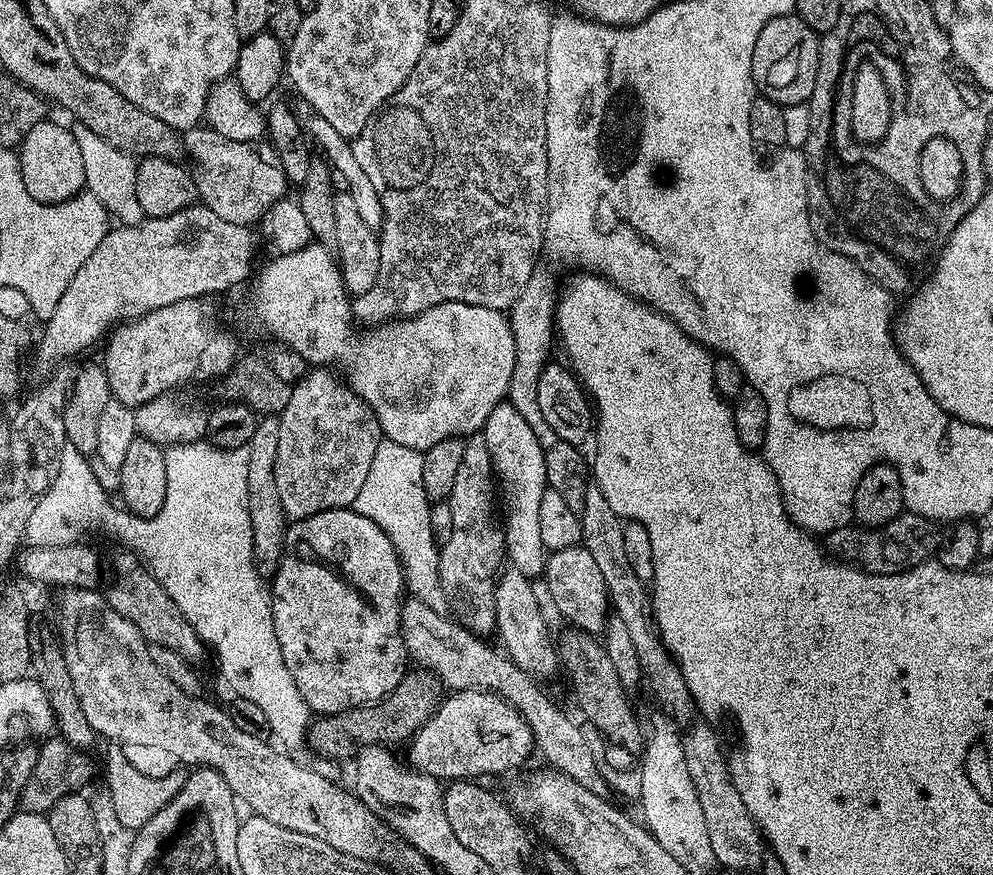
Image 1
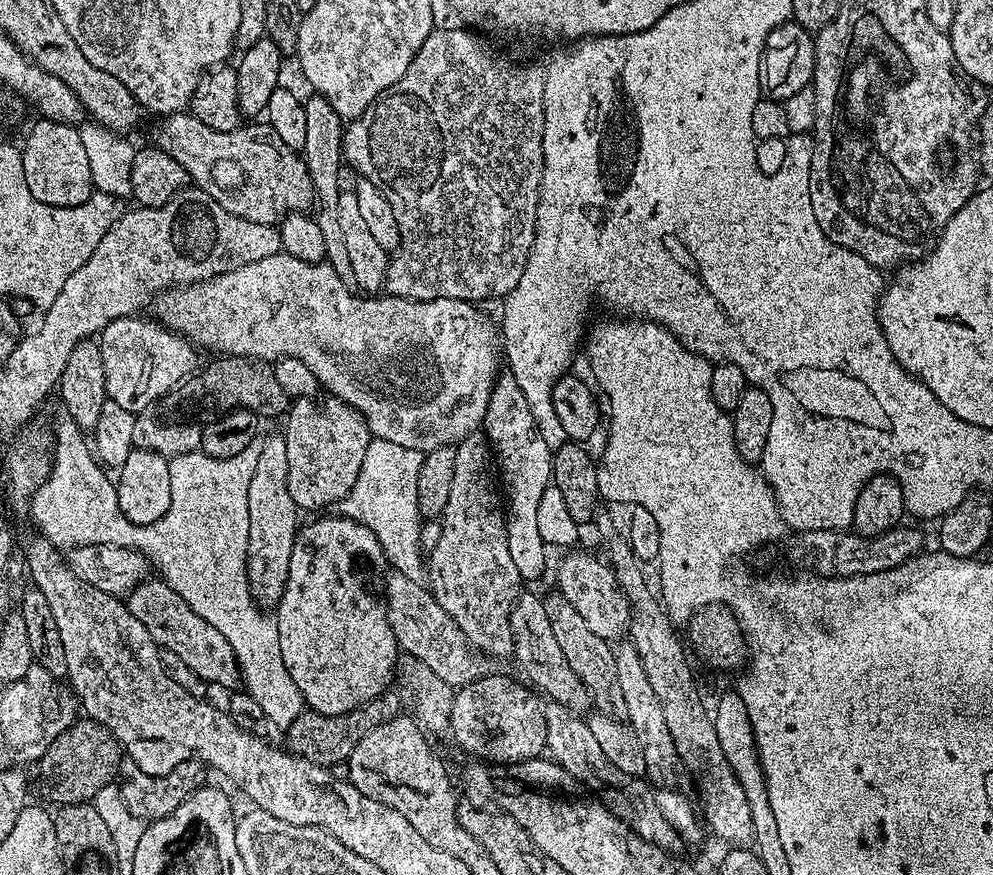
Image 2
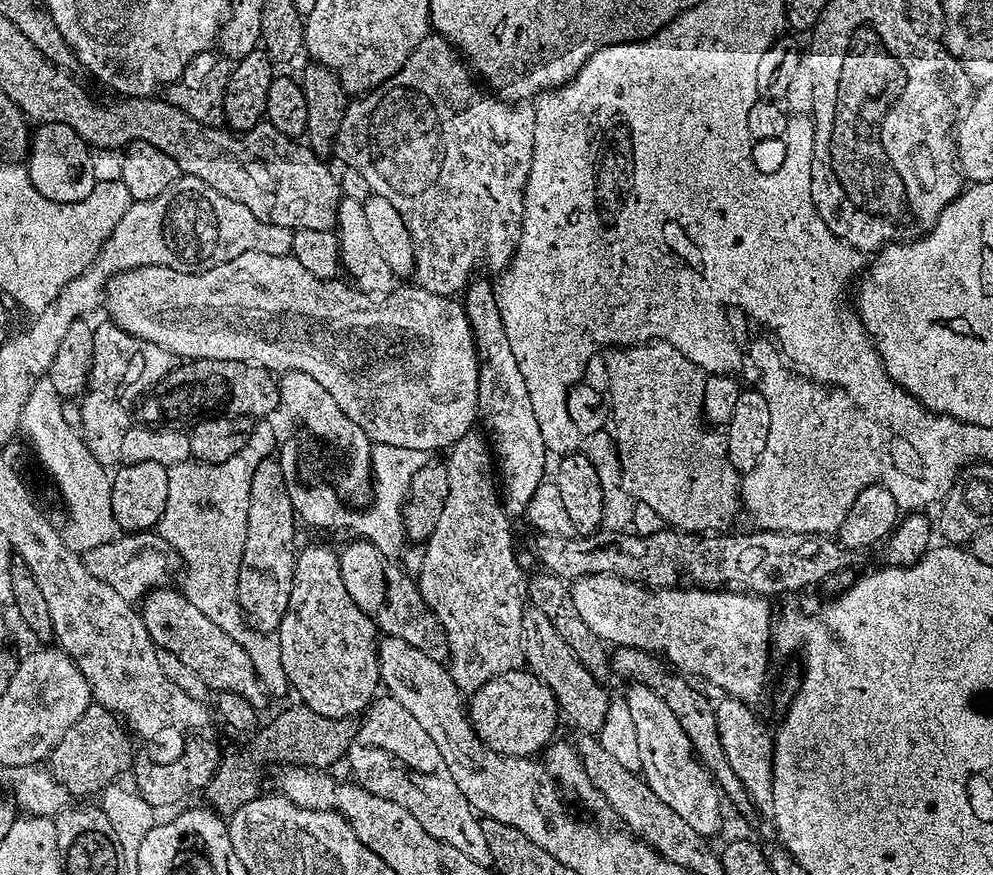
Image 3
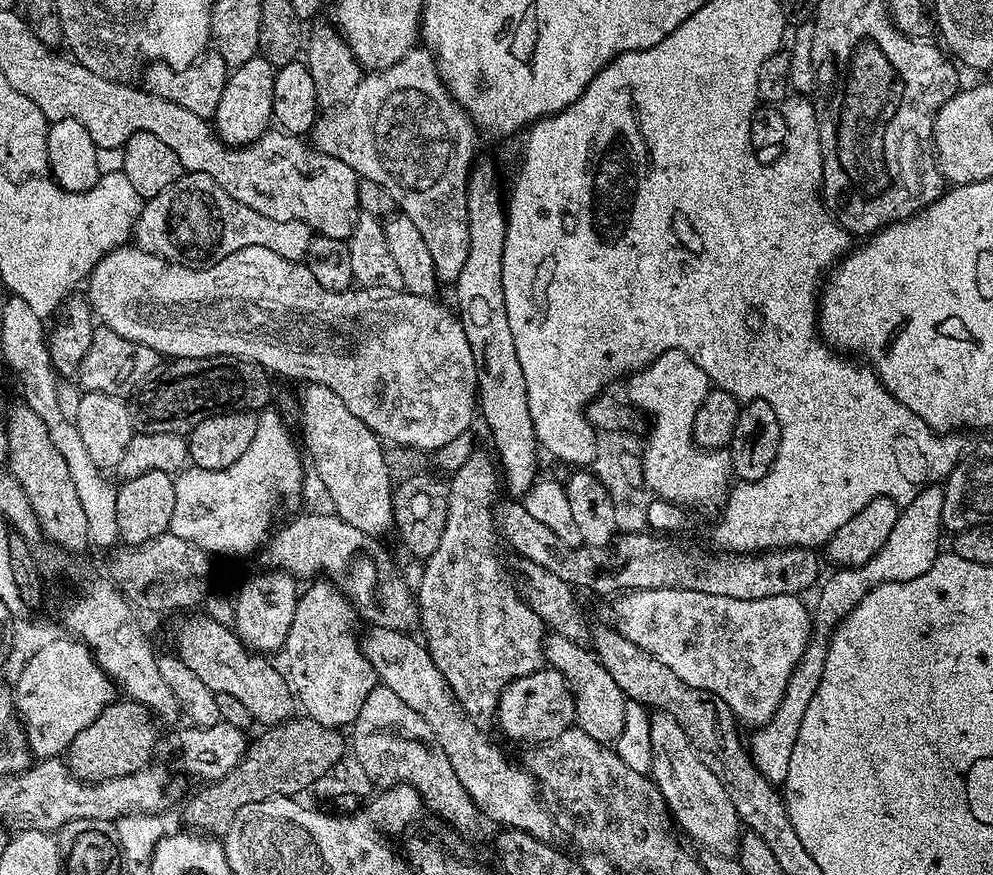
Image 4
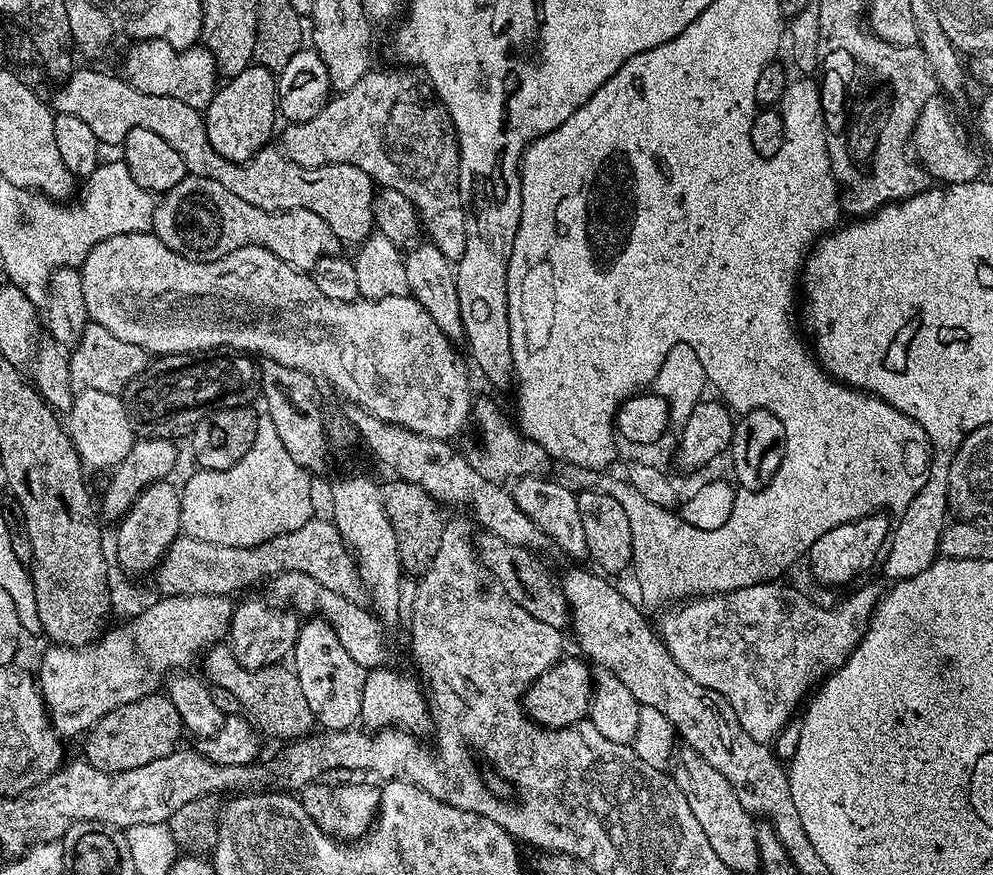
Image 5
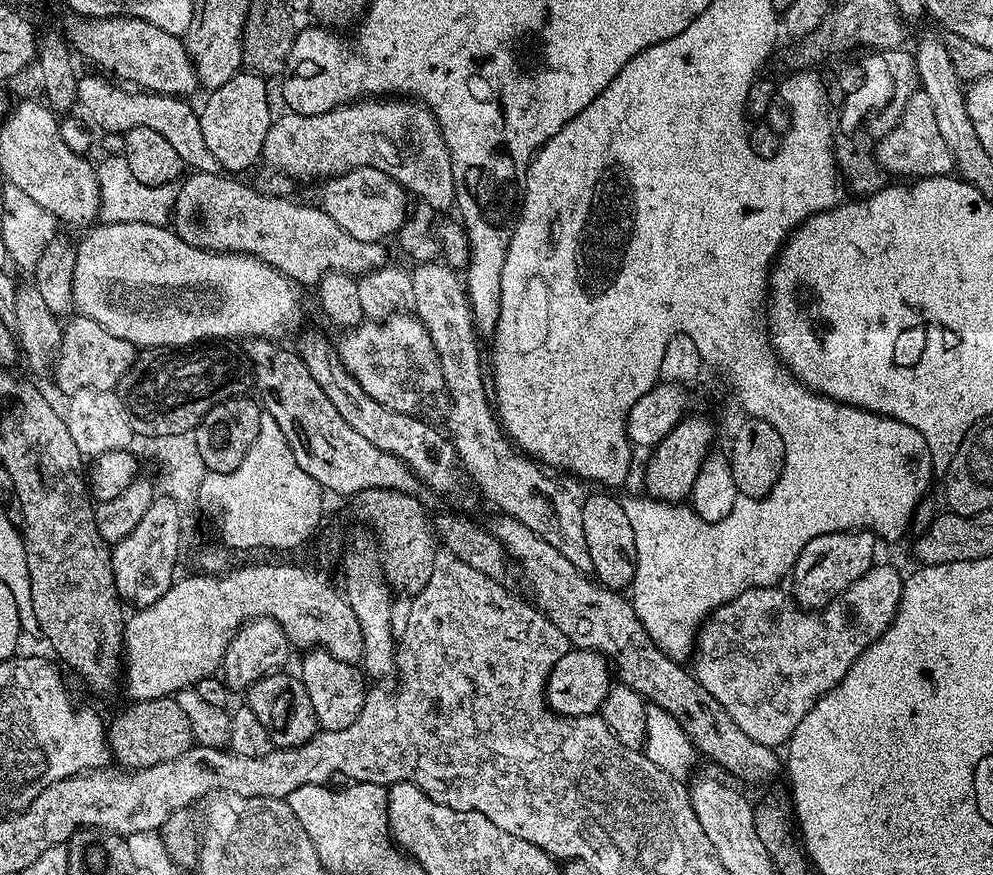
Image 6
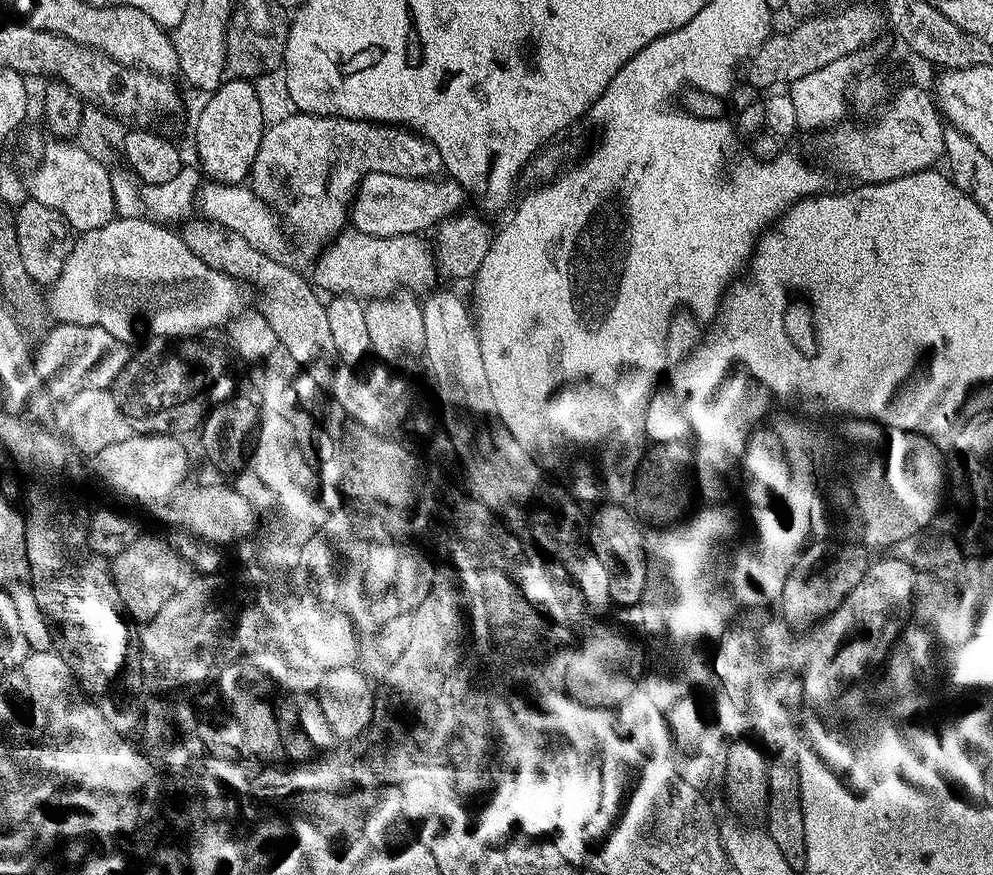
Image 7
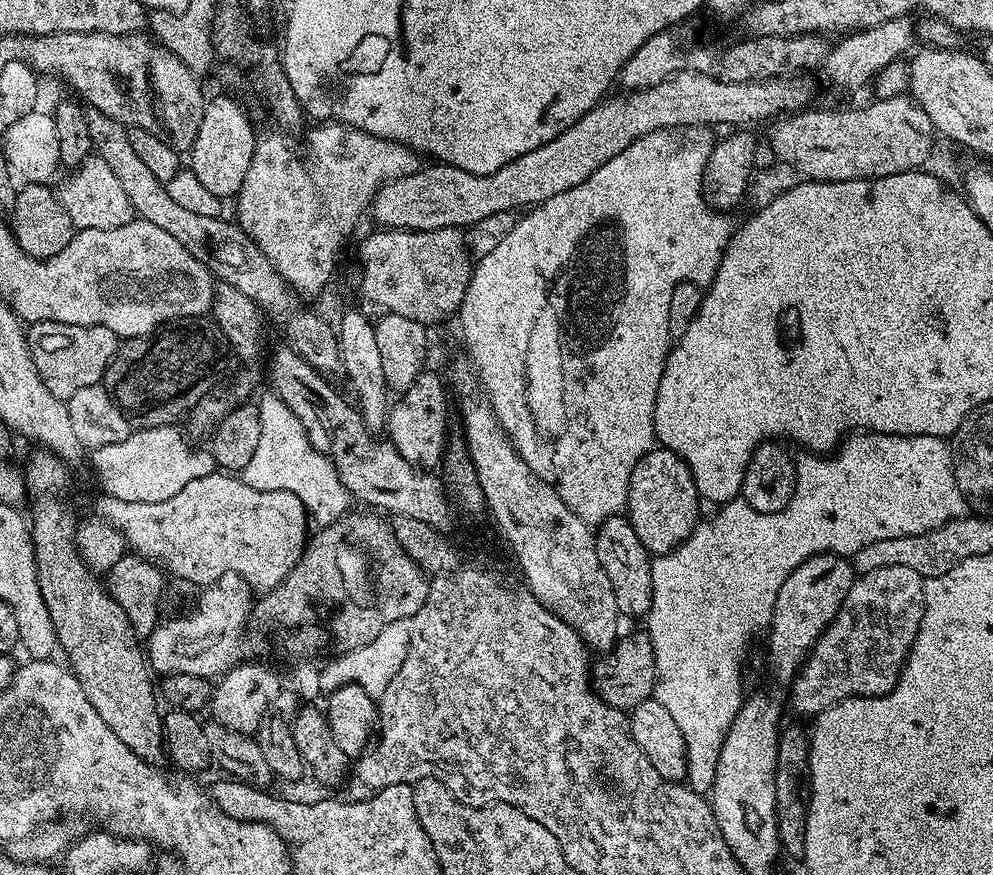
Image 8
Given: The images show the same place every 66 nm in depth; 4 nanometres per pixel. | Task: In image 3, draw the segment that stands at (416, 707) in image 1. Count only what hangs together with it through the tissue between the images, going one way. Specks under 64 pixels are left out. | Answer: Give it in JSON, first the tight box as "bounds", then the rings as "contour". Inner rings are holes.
{"bounds":[206,702,358,818],"contour":[[[299,702],[293,703],[293,708],[288,708],[285,712],[280,712],[272,721],[265,723],[251,737],[252,745],[248,748],[248,753],[241,758],[240,761],[232,760],[221,763],[216,773],[213,774],[211,782],[206,789],[207,807],[221,817],[230,818],[235,812],[246,802],[257,800],[262,794],[260,788],[260,779],[264,776],[264,767],[273,760],[279,766],[291,766],[293,768],[309,768],[311,770],[332,770],[336,763],[343,761],[350,750],[350,742],[354,742],[354,734],[356,733],[358,724],[351,716],[335,720],[334,718],[326,718],[322,714],[314,714],[314,710],[310,710],[306,705]]]}

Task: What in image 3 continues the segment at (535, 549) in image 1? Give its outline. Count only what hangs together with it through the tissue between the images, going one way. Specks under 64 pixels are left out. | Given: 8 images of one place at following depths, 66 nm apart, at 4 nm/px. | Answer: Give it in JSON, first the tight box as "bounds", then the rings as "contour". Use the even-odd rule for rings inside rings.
{"bounds":[462,278,550,518],"contour":[[[479,278],[473,279],[469,283],[468,287],[464,289],[462,293],[462,303],[466,310],[466,318],[470,322],[472,327],[472,333],[474,334],[474,342],[476,343],[476,356],[480,360],[480,370],[478,376],[478,416],[482,421],[484,420],[483,431],[486,433],[494,453],[495,463],[498,465],[498,476],[502,481],[502,499],[504,502],[504,511],[508,513],[509,517],[517,518],[516,516],[523,517],[527,513],[530,506],[530,500],[534,498],[534,492],[538,490],[538,486],[545,483],[546,476],[544,476],[544,467],[548,464],[550,459],[550,453],[548,448],[544,445],[544,439],[542,438],[542,430],[538,427],[538,418],[534,418],[534,406],[530,403],[530,390],[526,390],[526,378],[522,378],[522,370],[520,364],[514,358],[514,354],[510,350],[510,338],[506,338],[506,326],[502,326],[502,314],[500,313],[500,302],[497,293],[494,291],[494,284],[488,280],[479,280]]]}

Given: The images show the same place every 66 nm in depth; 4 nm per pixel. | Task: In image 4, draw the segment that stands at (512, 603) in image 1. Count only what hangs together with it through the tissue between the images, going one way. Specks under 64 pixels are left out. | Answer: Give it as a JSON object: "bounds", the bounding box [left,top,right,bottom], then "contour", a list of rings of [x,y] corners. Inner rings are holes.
{"bounds":[544,634,630,744],"contour":[[[552,634],[544,641],[544,659],[547,667],[564,675],[568,687],[572,689],[572,697],[576,703],[575,723],[578,727],[599,744],[615,742],[629,719],[630,704],[618,682],[610,678],[610,670],[606,670],[606,666],[602,666],[602,662],[596,657],[595,651],[583,644],[570,642],[570,638]]]}

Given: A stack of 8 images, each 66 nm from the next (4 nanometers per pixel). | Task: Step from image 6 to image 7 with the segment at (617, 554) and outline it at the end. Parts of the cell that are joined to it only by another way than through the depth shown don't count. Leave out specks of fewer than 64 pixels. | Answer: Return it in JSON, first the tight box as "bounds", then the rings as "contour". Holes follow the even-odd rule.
{"bounds":[586,503,647,608],"contour":[[[623,503],[601,504],[592,516],[592,525],[586,528],[588,545],[598,554],[598,562],[608,568],[610,574],[610,598],[612,604],[628,608],[639,605],[646,590],[647,560],[644,549],[645,529],[641,521],[631,511],[624,509]]]}

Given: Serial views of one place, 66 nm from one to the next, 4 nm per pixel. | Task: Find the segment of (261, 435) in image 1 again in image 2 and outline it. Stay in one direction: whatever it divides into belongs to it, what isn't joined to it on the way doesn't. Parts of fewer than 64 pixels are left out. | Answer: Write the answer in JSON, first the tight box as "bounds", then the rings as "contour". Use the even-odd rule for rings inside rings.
{"bounds":[246,435,298,610],"contour":[[[283,435],[263,437],[258,454],[258,466],[250,478],[250,490],[246,494],[246,510],[250,514],[250,534],[246,546],[246,578],[248,595],[262,610],[275,609],[286,590],[290,574],[290,550],[298,531],[298,509],[286,482],[286,442]]]}

